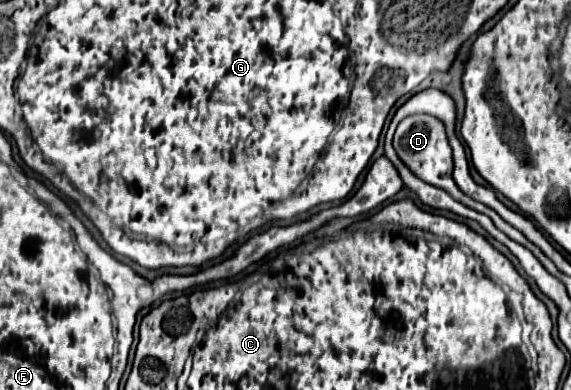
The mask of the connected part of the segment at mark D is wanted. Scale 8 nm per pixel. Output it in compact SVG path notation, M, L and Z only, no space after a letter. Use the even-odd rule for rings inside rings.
M426 115L406 117L406 119L398 125L398 129L396 129L396 133L394 133L394 149L396 149L398 157L402 159L402 163L404 163L418 179L422 179L422 181L426 181L426 183L430 183L430 185L434 185L434 187L440 187L440 189L448 191L456 201L464 203L466 207L472 207L474 211L480 211L480 213L488 215L488 217L494 221L494 225L496 225L502 233L506 233L510 239L516 239L516 235L522 235L518 229L514 229L514 227L508 225L506 221L498 221L498 213L494 213L490 207L486 207L486 205L482 205L482 203L478 203L478 201L466 197L466 195L458 189L458 185L456 185L454 179L452 179L452 149L450 149L448 139L446 139L444 125L442 125L436 117L426 117Z

